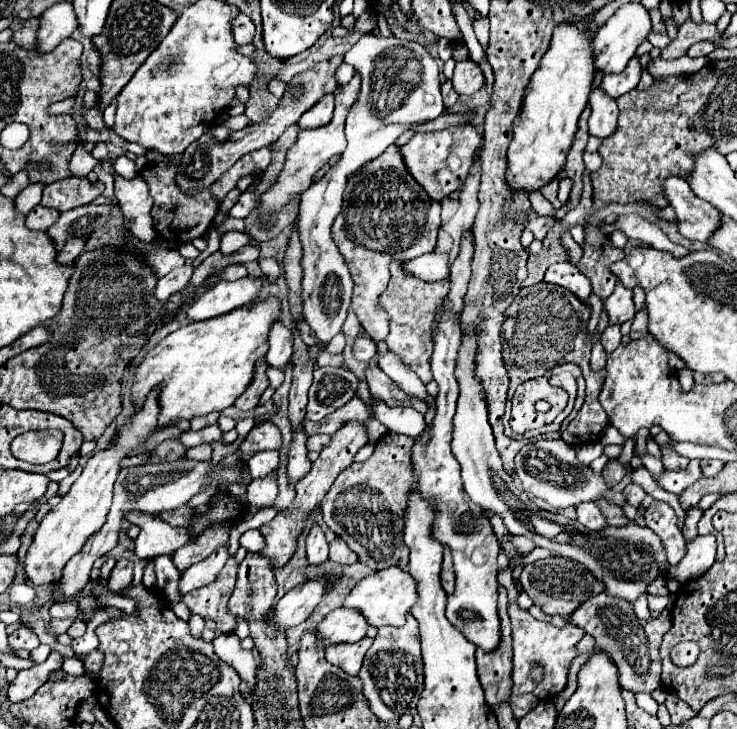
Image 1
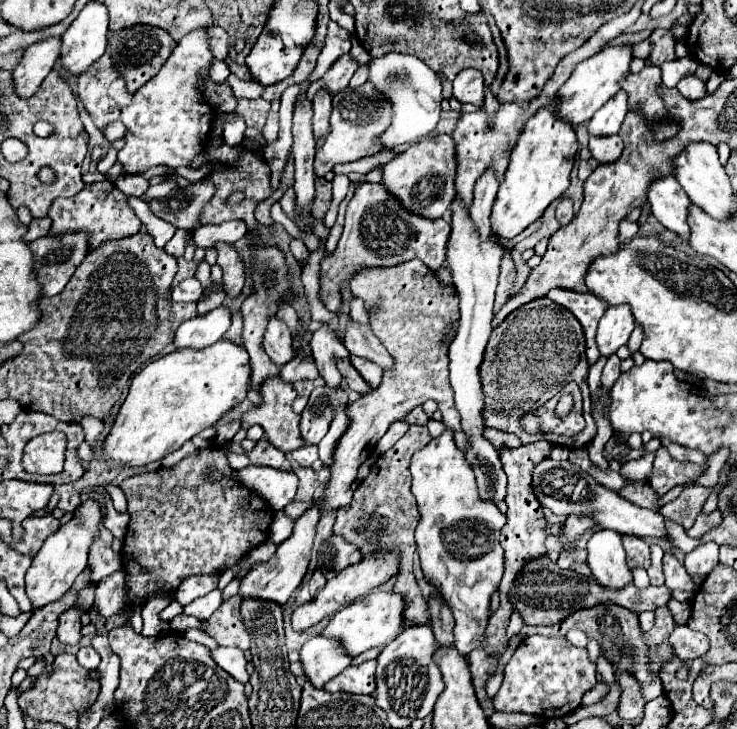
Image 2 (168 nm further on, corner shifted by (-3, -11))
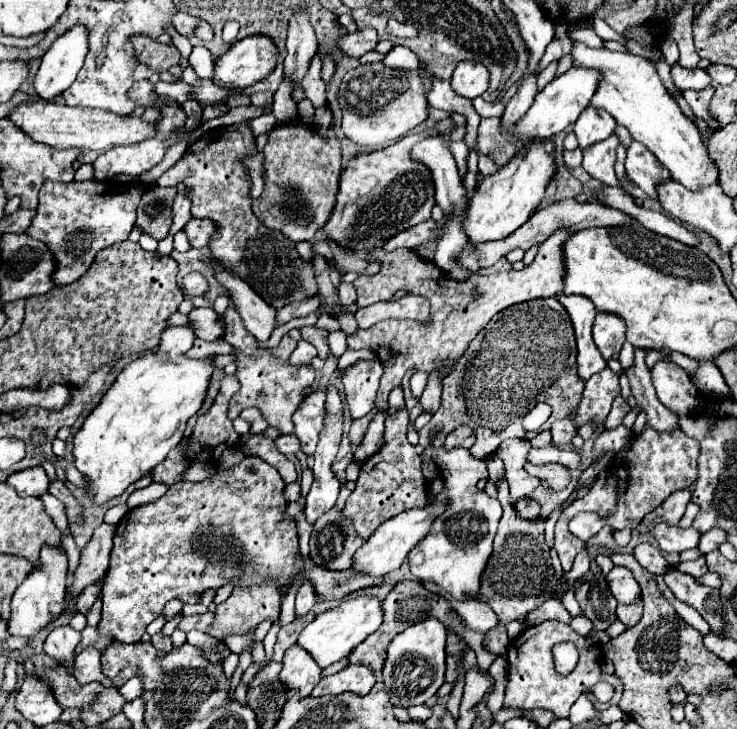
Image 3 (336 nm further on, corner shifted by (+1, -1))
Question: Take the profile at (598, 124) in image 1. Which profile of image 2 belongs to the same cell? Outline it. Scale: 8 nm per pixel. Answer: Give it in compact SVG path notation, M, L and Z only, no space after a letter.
M612 135L610 139L590 139L590 153L600 165L608 165L620 159L622 155L622 139L620 135Z

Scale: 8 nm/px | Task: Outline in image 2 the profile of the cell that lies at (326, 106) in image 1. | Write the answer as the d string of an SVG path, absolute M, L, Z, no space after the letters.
M318 91L312 99L314 103L314 119L312 119L312 127L314 127L314 135L316 137L324 137L330 129L330 111L332 111L332 97L328 95L328 91Z

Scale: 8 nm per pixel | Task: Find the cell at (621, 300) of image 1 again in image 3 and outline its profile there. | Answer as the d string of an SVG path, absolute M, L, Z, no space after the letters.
M598 313L594 319L592 337L602 357L608 361L622 349L622 343L626 341L626 325L622 317L614 317L614 313Z

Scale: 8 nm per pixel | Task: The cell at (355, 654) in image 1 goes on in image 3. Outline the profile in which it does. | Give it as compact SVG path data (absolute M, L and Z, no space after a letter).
M348 665L342 671L324 677L316 689L312 691L314 697L320 695L328 695L328 693L342 693L342 691L352 691L352 693L368 693L372 689L372 685L376 683L374 673L370 673L370 669L366 669L366 665Z

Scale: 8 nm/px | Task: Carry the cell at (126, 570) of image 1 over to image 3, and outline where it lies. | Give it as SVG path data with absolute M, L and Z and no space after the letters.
M94 583L94 585L88 585L80 595L78 595L78 599L76 599L76 607L78 607L78 611L80 613L86 613L92 605L94 605L94 601L100 597L100 583Z

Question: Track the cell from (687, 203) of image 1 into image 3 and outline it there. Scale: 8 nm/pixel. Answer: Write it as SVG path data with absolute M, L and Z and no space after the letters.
M632 141L632 145L626 149L626 153L628 153L628 157L626 157L628 177L648 197L658 201L658 197L654 197L654 185L658 185L658 181L670 179L670 171L644 145L638 145L638 141Z

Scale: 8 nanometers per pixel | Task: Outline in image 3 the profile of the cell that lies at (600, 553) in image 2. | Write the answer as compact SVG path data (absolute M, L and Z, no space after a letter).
M612 567L612 571L606 575L606 581L618 603L634 603L640 597L640 585L626 567Z

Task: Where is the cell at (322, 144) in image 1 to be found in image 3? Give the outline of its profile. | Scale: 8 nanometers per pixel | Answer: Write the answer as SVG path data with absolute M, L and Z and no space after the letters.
M382 63L348 71L338 91L338 103L342 109L342 133L362 147L390 145L428 117L428 103L418 75L388 69Z

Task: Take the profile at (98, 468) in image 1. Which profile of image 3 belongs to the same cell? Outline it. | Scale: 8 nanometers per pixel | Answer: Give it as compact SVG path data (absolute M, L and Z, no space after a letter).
M44 545L40 551L40 563L32 567L26 581L16 589L12 597L12 615L8 619L8 633L20 637L34 637L44 625L56 619L56 615L64 609L62 601L66 595L66 575L68 575L68 555L64 547Z

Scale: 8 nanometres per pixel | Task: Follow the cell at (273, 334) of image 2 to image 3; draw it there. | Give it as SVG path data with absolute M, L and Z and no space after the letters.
M218 265L216 277L228 289L228 295L232 297L244 321L244 327L258 341L268 341L276 327L276 309L272 305L266 305L266 301L262 301L262 297L258 297L258 293L254 293L242 279L222 269L220 265Z

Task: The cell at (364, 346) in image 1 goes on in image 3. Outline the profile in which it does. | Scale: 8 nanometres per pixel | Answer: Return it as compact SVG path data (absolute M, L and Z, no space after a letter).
M360 359L354 365L346 367L342 375L342 385L352 419L364 417L374 407L380 377L382 377L382 365L378 361Z

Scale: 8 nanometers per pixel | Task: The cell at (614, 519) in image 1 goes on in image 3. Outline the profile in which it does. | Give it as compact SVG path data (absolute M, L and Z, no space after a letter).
M638 543L638 545L634 547L634 557L636 557L636 561L638 561L644 569L648 569L650 573L662 575L662 573L666 571L666 567L668 567L668 561L660 555L658 547L654 547L654 545L650 545L650 543Z

